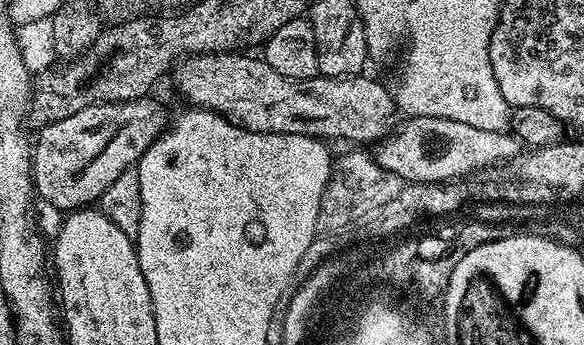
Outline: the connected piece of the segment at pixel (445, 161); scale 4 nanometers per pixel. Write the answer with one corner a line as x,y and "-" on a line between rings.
410,117
402,120
393,132
376,146
375,159
379,167
400,177
405,183
448,183
468,178
476,169
485,169
488,165
497,165
500,161
512,162
519,153
519,142
512,135
499,133
478,133
469,125
453,127
450,133
441,133
443,123
438,117

